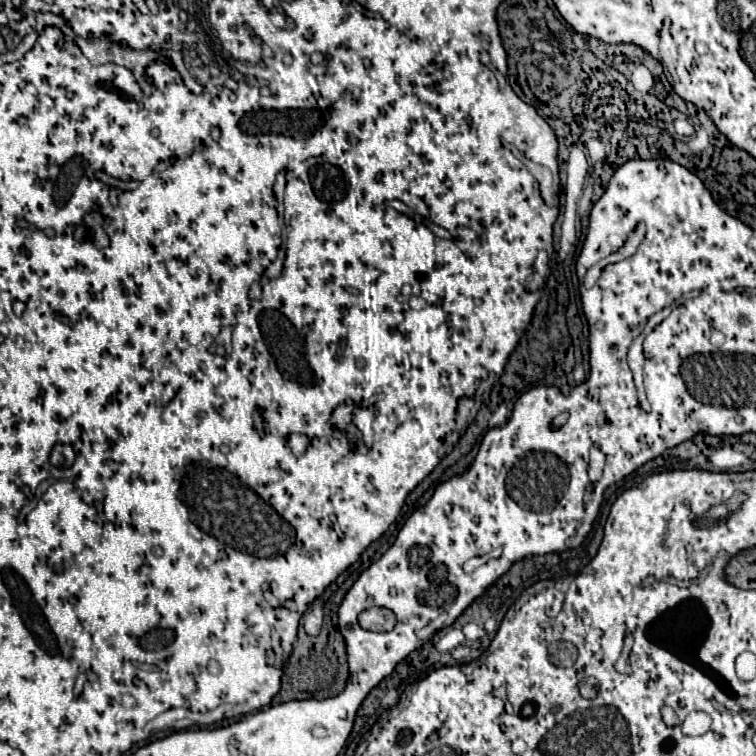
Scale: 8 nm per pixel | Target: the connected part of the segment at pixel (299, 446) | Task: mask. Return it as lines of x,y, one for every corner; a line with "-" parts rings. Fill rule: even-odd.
295,433
288,437
288,445
295,456
302,455
310,440
306,435

